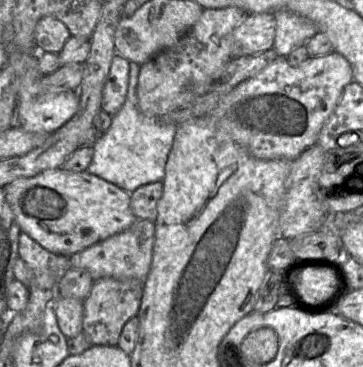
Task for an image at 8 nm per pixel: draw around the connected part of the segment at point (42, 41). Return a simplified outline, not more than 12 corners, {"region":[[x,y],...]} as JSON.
{"region":[[52,16],[35,27],[38,52],[58,54],[71,36]]}

